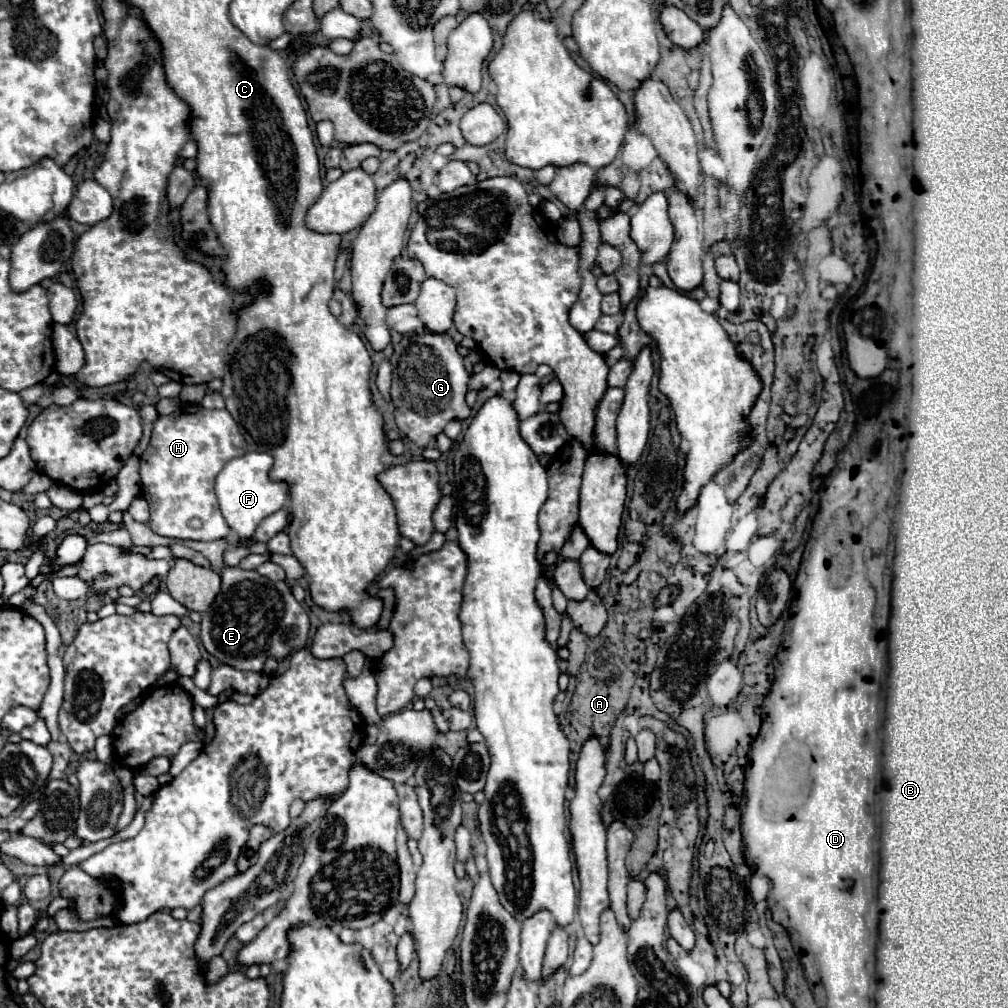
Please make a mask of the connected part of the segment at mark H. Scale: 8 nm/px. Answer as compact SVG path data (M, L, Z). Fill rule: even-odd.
M182 404L176 412L168 416L158 416L152 428L152 438L144 454L140 456L140 476L142 476L142 496L148 500L150 506L150 528L168 538L178 540L220 540L226 538L230 526L220 514L218 500L214 494L214 478L224 468L224 464L236 456L248 452L248 444L234 422L232 414L222 410L208 410L198 404Z

